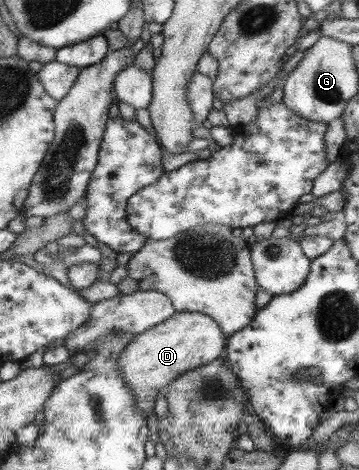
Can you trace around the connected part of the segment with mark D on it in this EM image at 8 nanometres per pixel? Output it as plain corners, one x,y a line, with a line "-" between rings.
175,312
153,327
134,334
117,357
117,370
125,380
135,406
148,419
156,393
165,393
171,380
189,370
223,357
226,338
211,316
203,312

